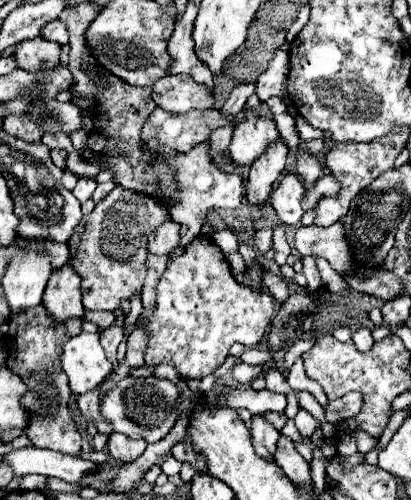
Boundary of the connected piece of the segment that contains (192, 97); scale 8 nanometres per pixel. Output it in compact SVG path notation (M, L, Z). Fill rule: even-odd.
M163 76L153 84L151 98L157 106L169 112L189 112L215 108L215 98L207 86L189 80L189 76Z

